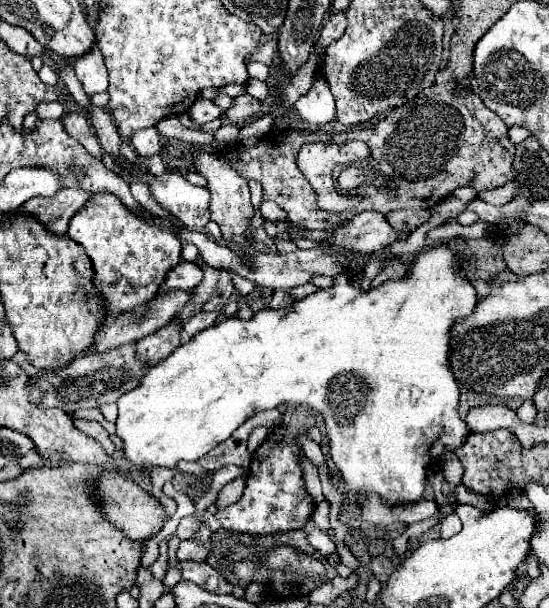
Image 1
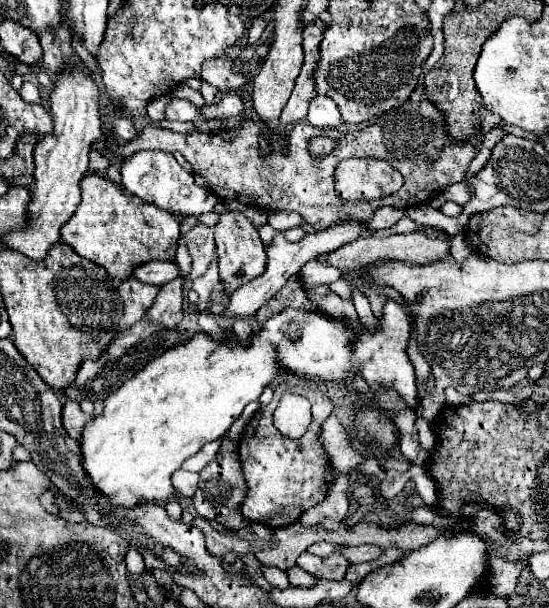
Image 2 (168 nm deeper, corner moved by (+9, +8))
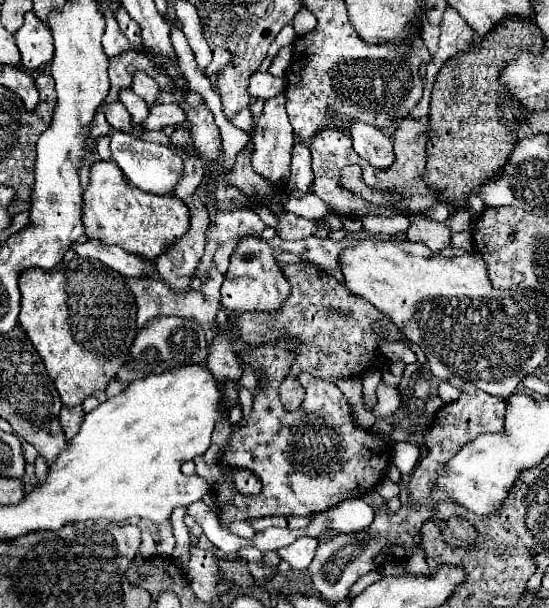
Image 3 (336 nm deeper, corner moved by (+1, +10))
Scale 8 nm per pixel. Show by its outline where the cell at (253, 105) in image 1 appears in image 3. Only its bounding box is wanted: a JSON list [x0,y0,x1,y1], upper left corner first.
[205,47,231,77]

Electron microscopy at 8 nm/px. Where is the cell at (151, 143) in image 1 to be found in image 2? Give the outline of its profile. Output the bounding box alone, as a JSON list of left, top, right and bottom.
[111,117,137,141]

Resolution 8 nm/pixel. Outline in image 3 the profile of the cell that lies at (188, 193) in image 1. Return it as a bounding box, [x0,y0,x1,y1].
[111,133,183,195]

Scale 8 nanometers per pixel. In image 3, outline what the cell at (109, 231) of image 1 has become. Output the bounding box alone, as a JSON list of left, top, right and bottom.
[83,161,189,261]

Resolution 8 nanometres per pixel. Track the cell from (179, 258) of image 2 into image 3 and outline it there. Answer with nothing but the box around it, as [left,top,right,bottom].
[174,156,204,201]

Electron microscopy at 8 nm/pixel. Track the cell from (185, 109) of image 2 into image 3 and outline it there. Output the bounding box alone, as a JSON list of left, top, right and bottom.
[143,103,185,131]

